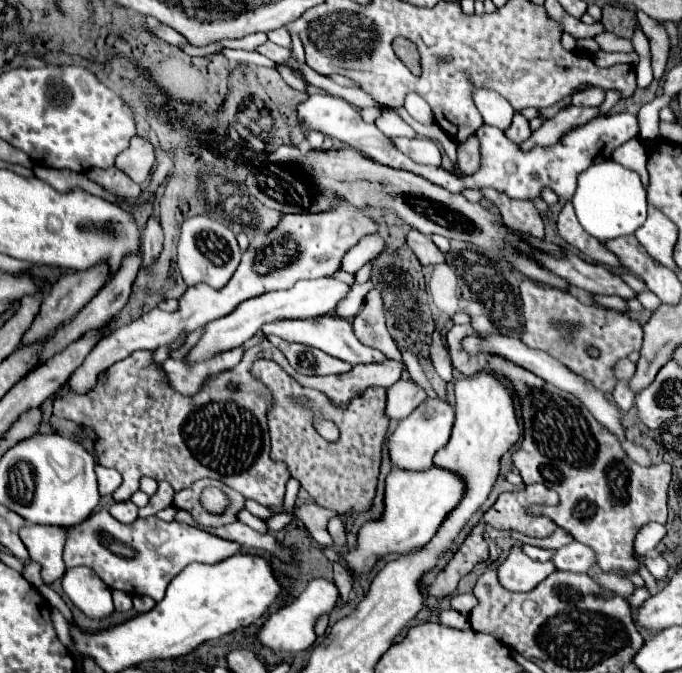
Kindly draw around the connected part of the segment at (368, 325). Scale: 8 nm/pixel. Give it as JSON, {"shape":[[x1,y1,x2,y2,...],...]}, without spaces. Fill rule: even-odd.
{"shape":[[372,289,366,295,366,303,354,319,354,335,364,345,382,351,389,359,402,361,400,352,386,329,382,295,378,289]]}

